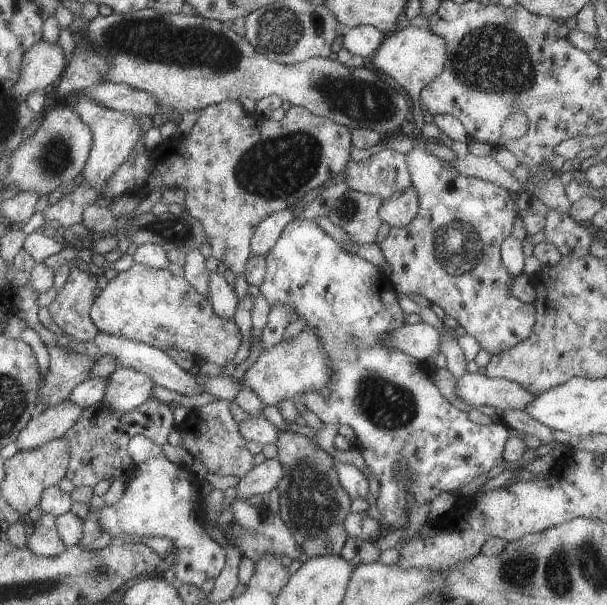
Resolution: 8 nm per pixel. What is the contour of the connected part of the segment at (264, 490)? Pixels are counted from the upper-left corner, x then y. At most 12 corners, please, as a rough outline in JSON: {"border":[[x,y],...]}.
{"border":[[275,456],[253,465],[234,486],[237,499],[266,496],[283,476]]}

